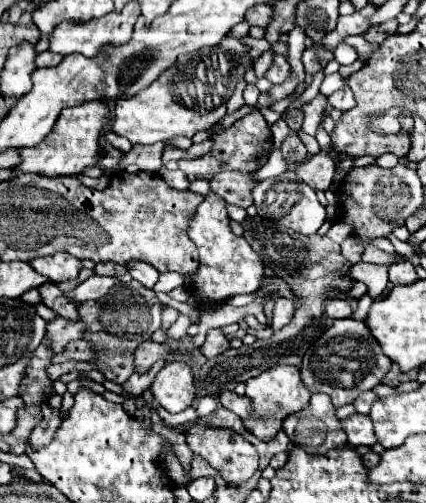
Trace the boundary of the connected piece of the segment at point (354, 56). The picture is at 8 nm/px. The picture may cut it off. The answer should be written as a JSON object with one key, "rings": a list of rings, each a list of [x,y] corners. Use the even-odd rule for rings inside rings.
{"rings":[[[342,42],[335,49],[334,57],[340,65],[350,65],[358,59],[358,53],[354,48]]]}

